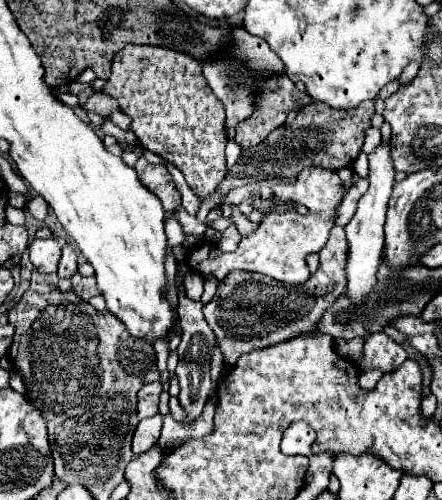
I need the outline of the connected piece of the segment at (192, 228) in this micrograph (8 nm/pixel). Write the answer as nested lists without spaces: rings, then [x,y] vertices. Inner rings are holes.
[[[180,204],[176,210],[172,210],[170,216],[174,216],[174,218],[182,224],[182,230],[184,230],[186,234],[202,234],[202,232],[206,230],[206,226],[204,226],[202,222],[198,222],[196,216],[190,216],[190,214],[184,210],[182,204]]]

